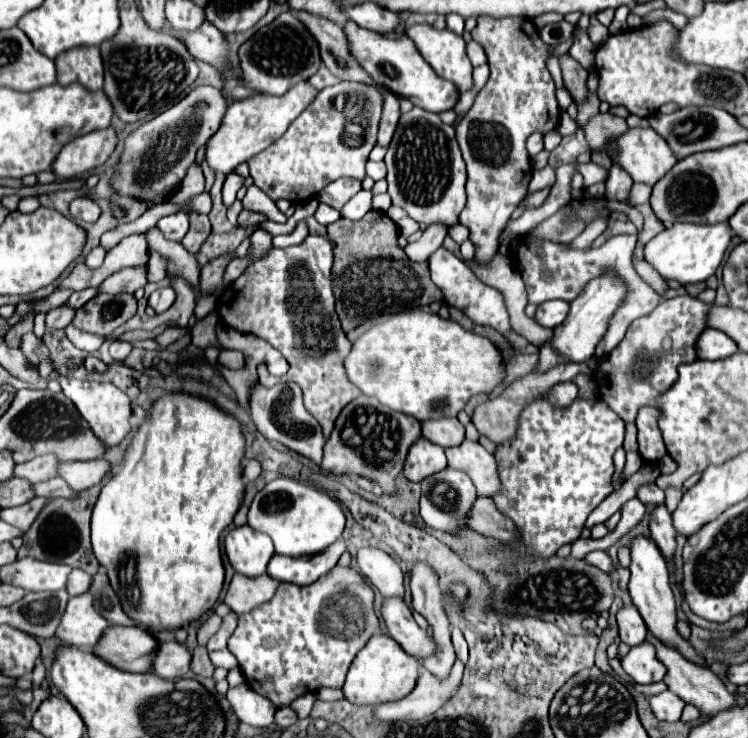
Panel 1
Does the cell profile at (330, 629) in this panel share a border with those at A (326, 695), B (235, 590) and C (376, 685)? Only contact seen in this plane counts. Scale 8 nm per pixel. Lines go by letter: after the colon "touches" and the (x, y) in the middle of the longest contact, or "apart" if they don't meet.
A: touches (327, 686)
B: touches (262, 603)
C: touches (355, 655)

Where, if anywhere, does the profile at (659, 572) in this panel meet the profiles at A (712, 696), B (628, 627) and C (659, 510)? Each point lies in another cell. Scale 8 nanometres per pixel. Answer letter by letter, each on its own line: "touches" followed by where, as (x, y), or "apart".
A: touches (675, 647)
B: touches (640, 617)
C: touches (658, 547)

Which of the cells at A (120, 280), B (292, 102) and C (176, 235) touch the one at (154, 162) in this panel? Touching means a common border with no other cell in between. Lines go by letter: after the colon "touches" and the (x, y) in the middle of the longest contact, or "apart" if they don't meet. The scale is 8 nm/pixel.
A: apart
B: touches (221, 124)
C: apart

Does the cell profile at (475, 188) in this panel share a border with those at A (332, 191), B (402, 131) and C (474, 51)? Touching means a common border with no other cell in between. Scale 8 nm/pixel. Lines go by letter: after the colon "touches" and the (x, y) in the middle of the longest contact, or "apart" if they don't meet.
A: apart
B: touches (465, 170)
C: touches (483, 49)

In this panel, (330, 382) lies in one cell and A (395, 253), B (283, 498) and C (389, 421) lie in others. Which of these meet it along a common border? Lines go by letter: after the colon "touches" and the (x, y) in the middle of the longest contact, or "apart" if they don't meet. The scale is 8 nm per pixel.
A: touches (331, 285)
B: apart
C: touches (340, 412)

